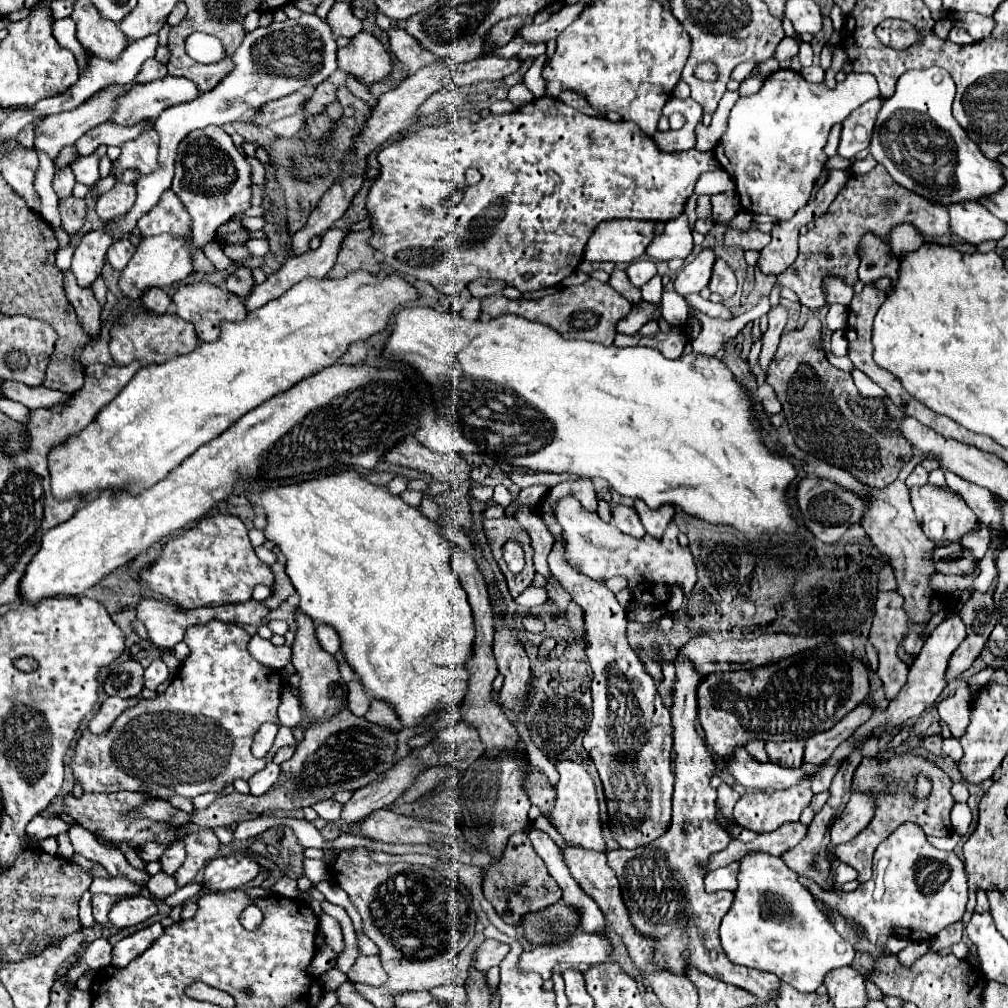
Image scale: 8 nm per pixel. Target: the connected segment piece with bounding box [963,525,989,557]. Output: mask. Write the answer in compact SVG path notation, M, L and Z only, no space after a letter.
M981 525L981 531L979 535L969 535L969 537L963 537L963 545L971 551L977 551L979 557L985 555L987 547L989 547L989 531L985 525Z

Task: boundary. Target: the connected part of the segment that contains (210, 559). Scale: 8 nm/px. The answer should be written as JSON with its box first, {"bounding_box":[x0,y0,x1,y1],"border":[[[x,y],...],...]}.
{"bounding_box":[137,513,273,609],"border":[[[217,513],[203,517],[183,535],[167,539],[155,563],[141,569],[137,583],[139,587],[163,595],[181,609],[195,609],[245,603],[251,599],[255,585],[273,585],[273,573],[269,565],[257,559],[243,521],[231,513]]]}

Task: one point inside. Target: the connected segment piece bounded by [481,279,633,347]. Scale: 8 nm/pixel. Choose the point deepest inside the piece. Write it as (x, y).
(591, 311)

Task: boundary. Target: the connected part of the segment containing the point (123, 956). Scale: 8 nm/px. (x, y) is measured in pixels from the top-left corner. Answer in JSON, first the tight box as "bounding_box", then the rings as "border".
{"bounding_box":[113,923,163,967],"border":[[[153,923],[151,927],[145,927],[125,939],[121,939],[115,947],[113,947],[113,965],[115,967],[125,967],[129,965],[135,957],[139,957],[143,951],[147,951],[151,947],[151,943],[155,939],[159,939],[163,935],[163,925],[161,923]]]}

